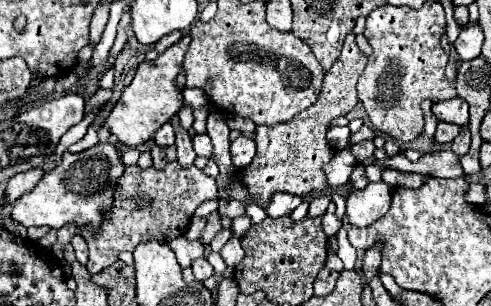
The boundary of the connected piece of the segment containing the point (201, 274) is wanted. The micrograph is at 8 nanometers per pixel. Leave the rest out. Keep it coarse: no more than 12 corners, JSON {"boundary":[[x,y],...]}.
{"boundary":[[204,256],[192,262],[196,280],[206,280],[214,268]]}

